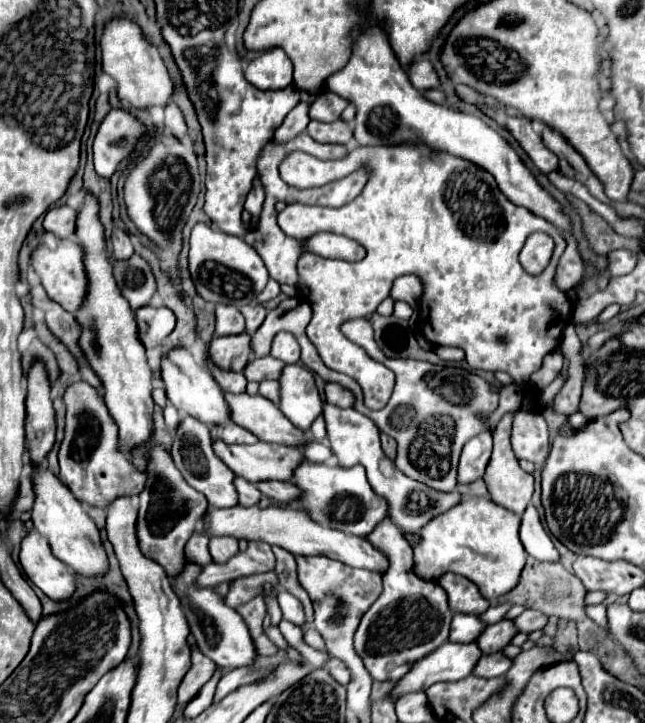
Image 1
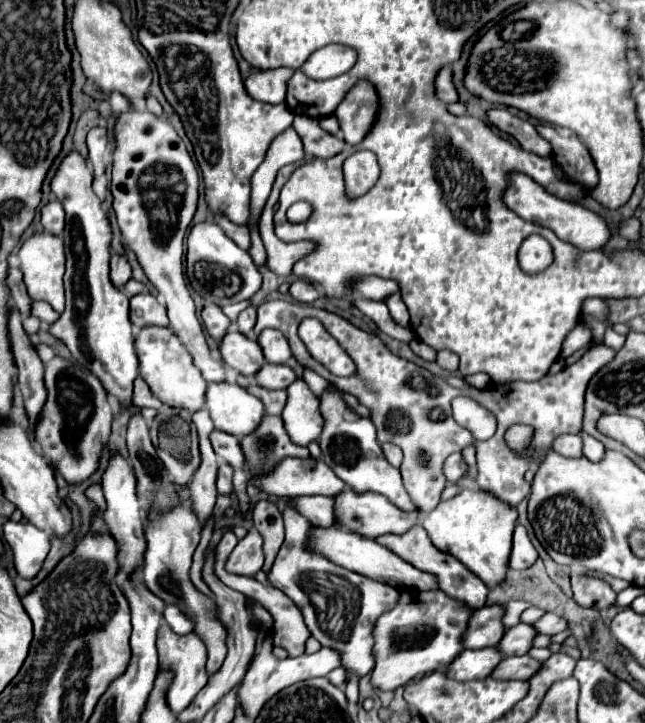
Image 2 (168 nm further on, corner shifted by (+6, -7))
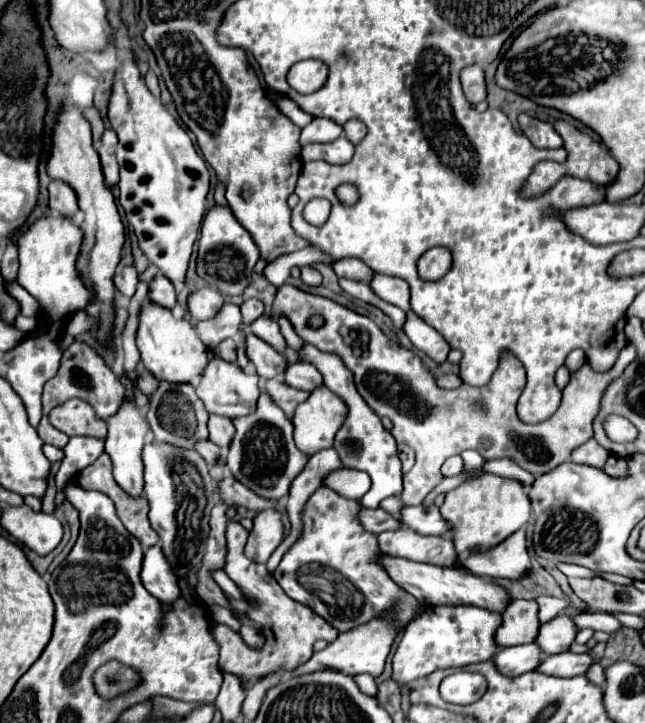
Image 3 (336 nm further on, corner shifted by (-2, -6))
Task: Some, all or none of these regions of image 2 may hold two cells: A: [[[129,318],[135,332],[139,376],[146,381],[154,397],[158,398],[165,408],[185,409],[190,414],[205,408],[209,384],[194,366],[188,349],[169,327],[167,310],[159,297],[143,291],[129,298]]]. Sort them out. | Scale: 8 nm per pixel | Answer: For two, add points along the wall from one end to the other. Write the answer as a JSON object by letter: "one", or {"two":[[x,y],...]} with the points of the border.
{"A":{"two":[[168,326],[148,325],[134,329]]}}

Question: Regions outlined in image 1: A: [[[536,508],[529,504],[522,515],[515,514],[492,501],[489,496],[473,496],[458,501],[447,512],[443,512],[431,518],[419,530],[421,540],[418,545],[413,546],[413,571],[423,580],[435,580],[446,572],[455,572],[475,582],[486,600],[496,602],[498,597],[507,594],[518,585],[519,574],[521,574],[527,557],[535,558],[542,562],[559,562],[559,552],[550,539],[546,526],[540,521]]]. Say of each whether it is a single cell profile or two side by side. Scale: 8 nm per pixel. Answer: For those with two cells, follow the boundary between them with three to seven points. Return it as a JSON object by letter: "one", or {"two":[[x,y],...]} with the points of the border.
{"A":{"two":[[521,515],[518,536],[528,555]]}}

